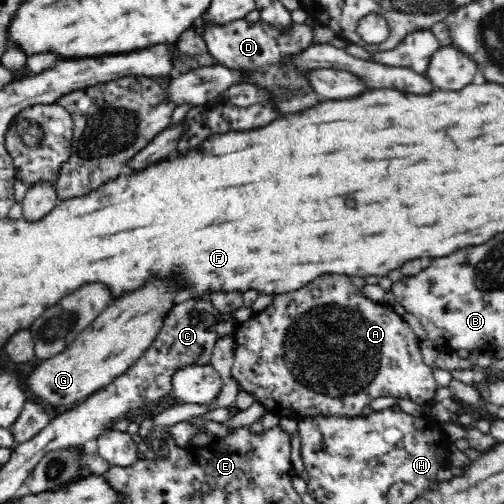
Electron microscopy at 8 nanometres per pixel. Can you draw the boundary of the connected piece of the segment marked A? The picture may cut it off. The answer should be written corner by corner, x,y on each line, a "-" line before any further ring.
320,276
312,284
306,284
304,288
294,292
276,293
273,295
273,302
264,310
258,311
252,315
247,322
239,323
235,327
234,338
236,339
236,354
234,354
234,365
232,368
232,378
239,386
254,397
255,401
261,403
266,412
274,414
277,417
301,419
311,416
343,416
355,417
362,412
363,408
369,406
370,402
380,397
400,398
412,401
417,406
430,405
435,401
435,395
439,386
434,381
433,369
426,366
422,361
420,350
420,341
412,328
406,324
402,317
402,311
399,308
390,307
382,302
372,301
364,295
362,288
354,286
348,276

